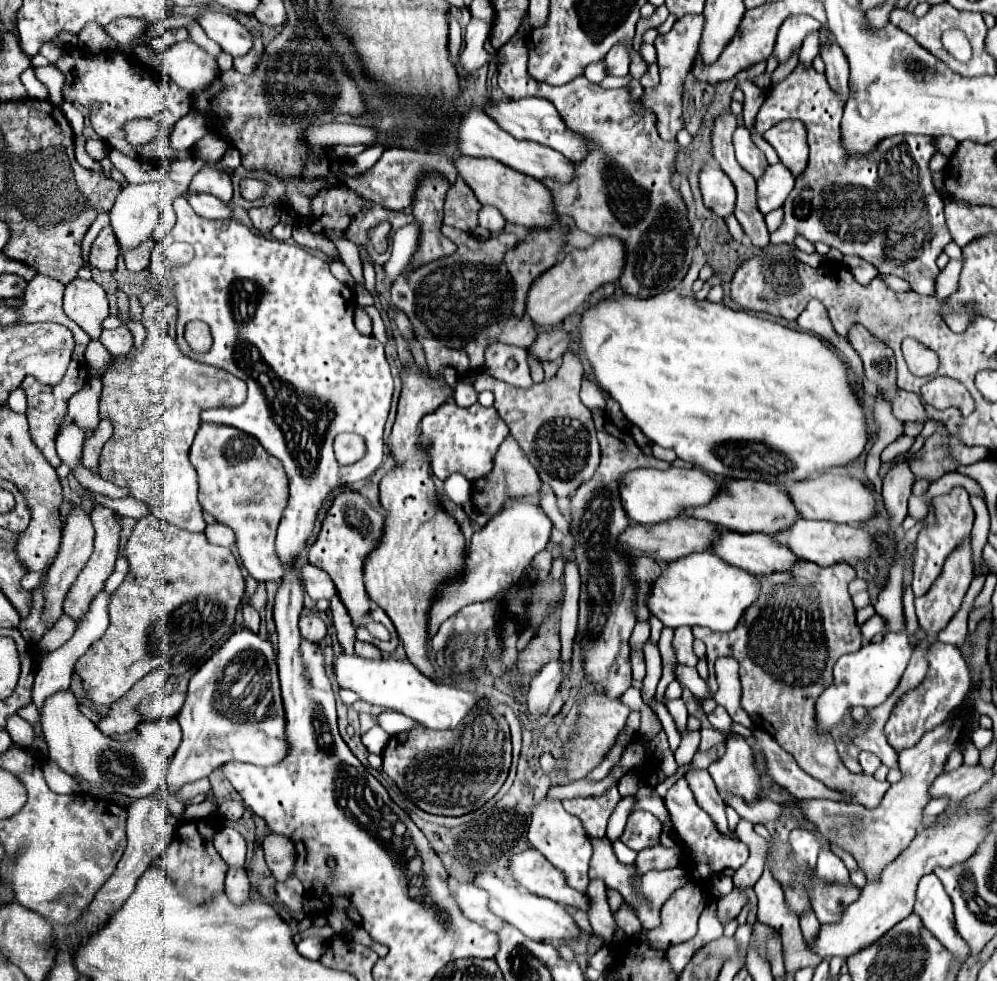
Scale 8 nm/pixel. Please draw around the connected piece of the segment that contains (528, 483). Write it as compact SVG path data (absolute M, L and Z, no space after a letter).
M508 437L508 439L504 439L504 443L500 445L500 449L494 457L492 473L488 477L482 477L476 483L472 483L472 501L474 501L474 507L478 509L478 513L494 515L504 505L504 499L536 495L540 491L540 487L542 487L542 481L540 481L536 469L522 455L522 451L520 451L518 443L514 441L514 437Z

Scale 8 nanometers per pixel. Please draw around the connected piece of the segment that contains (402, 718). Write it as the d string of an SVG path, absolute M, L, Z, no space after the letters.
M384 711L384 713L380 713L378 715L378 723L390 735L398 735L402 731L412 731L412 729L418 729L422 725L422 723L416 723L414 719L408 719L406 715L400 715L396 711Z

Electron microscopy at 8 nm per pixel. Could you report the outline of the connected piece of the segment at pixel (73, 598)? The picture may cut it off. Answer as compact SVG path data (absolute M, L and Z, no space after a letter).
M94 505L94 511L90 515L92 525L96 529L96 541L94 541L94 553L88 559L88 563L84 565L84 569L80 571L76 583L72 585L66 601L64 601L64 613L68 617L72 617L76 623L80 623L84 619L84 615L90 609L90 603L94 601L94 597L102 591L104 581L114 573L114 563L116 563L116 553L118 553L118 537L120 537L120 515L112 509L106 509L102 505Z

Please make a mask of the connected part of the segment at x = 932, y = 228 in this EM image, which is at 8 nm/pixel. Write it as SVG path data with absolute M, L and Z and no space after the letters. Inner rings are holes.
M796 67L782 83L768 91L766 101L762 103L756 115L756 129L776 125L782 119L800 119L808 129L808 145L810 145L810 161L802 175L796 177L796 185L786 199L786 217L782 227L770 235L772 245L780 245L782 241L792 241L796 235L816 243L822 241L828 247L838 249L842 255L858 255L872 263L882 275L896 275L906 279L916 293L922 293L922 275L924 275L924 259L936 259L942 249L952 241L952 235L946 227L944 219L944 201L936 191L930 171L928 157L924 153L924 137L922 135L894 135L878 143L878 149L866 155L858 155L856 159L848 157L842 139L840 139L840 119L842 119L842 103L840 97L830 89L824 75L810 69L804 71ZM920 237L918 249L912 251L912 239Z

